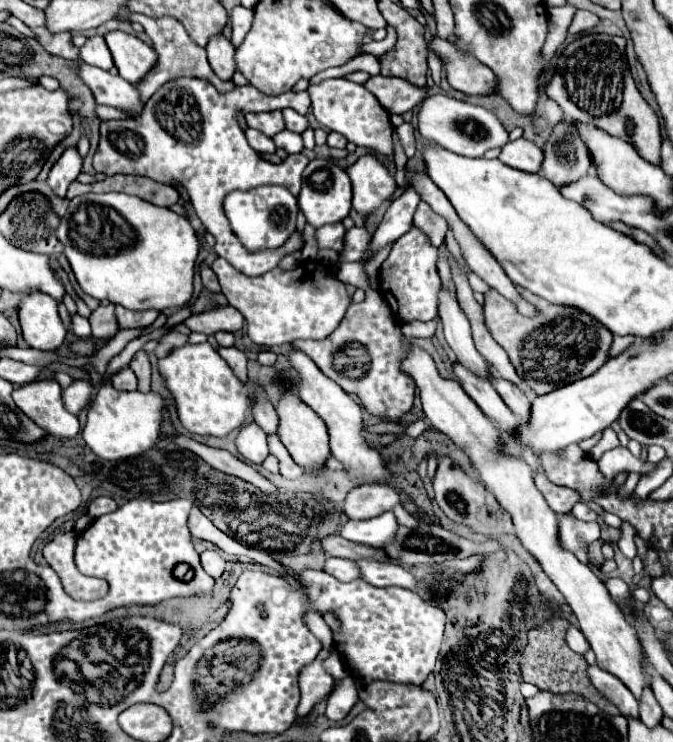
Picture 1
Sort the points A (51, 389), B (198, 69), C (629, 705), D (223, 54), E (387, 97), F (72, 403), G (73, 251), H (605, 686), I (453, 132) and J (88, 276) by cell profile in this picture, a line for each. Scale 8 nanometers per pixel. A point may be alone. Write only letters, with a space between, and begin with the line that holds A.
A
B
C H
D
E
F
G J
I

